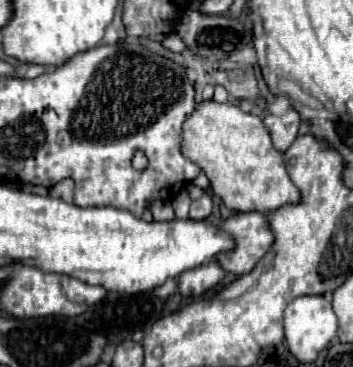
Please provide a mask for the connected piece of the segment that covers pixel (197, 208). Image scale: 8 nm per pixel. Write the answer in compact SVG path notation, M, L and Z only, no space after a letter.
M204 194L200 200L194 200L192 202L192 208L190 208L190 218L194 220L204 220L212 214L212 208L214 208L214 202L212 202L212 196L210 194Z

